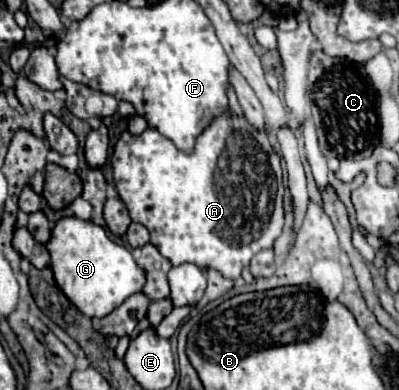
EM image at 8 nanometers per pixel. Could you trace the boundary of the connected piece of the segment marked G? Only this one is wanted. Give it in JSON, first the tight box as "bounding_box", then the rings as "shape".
{"bounding_box":[47,216,145,318],"shape":[[[75,216],[61,218],[51,232],[47,250],[51,254],[51,268],[59,288],[89,318],[111,314],[131,294],[141,292],[145,286],[145,270],[137,266],[133,254],[125,246],[115,244],[105,228],[93,222]]]}

